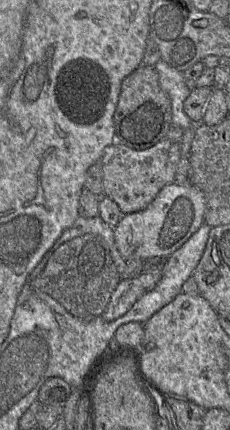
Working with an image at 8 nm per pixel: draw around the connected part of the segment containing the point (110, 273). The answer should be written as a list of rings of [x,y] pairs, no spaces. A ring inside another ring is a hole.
[[[85,234],[63,243],[53,252],[42,272],[30,277],[29,285],[51,296],[73,316],[91,320],[103,314],[120,281],[106,241],[99,235]]]

